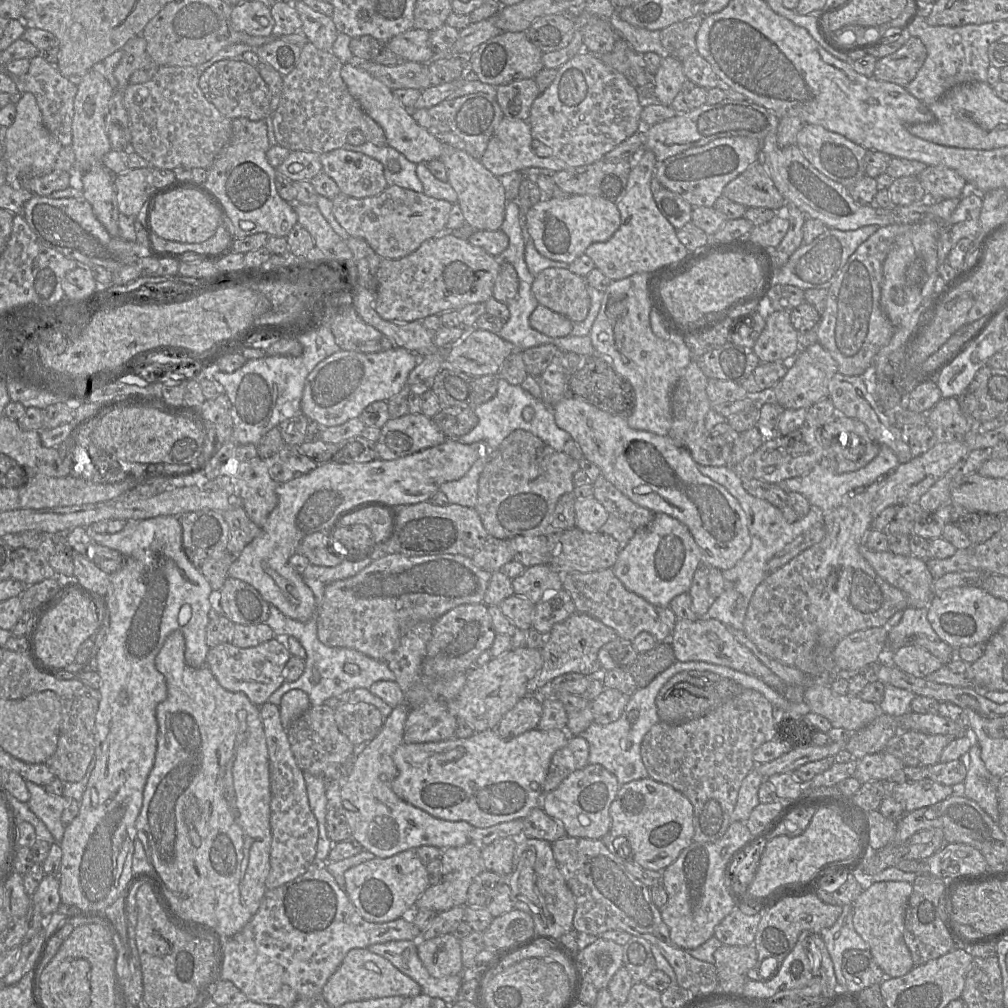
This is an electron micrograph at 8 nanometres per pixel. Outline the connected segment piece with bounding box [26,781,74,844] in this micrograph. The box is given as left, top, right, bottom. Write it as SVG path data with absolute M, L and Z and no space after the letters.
M26 781L26 786L30 793L30 799L27 802L29 809L44 823L56 843L59 844L67 826L62 823L61 815L70 801L74 799L50 795L44 787L30 781Z

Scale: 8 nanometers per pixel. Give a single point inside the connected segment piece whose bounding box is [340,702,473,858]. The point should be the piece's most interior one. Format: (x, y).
(382, 823)

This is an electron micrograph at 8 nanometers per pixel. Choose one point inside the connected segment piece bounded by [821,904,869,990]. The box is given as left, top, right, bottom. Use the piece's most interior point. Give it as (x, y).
(842, 936)

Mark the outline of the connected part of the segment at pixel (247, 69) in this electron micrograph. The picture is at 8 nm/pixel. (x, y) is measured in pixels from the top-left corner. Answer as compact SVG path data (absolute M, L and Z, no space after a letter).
M225 59L215 62L199 77L199 87L204 96L226 118L246 118L251 121L265 120L272 115L270 91L256 67L243 60Z

